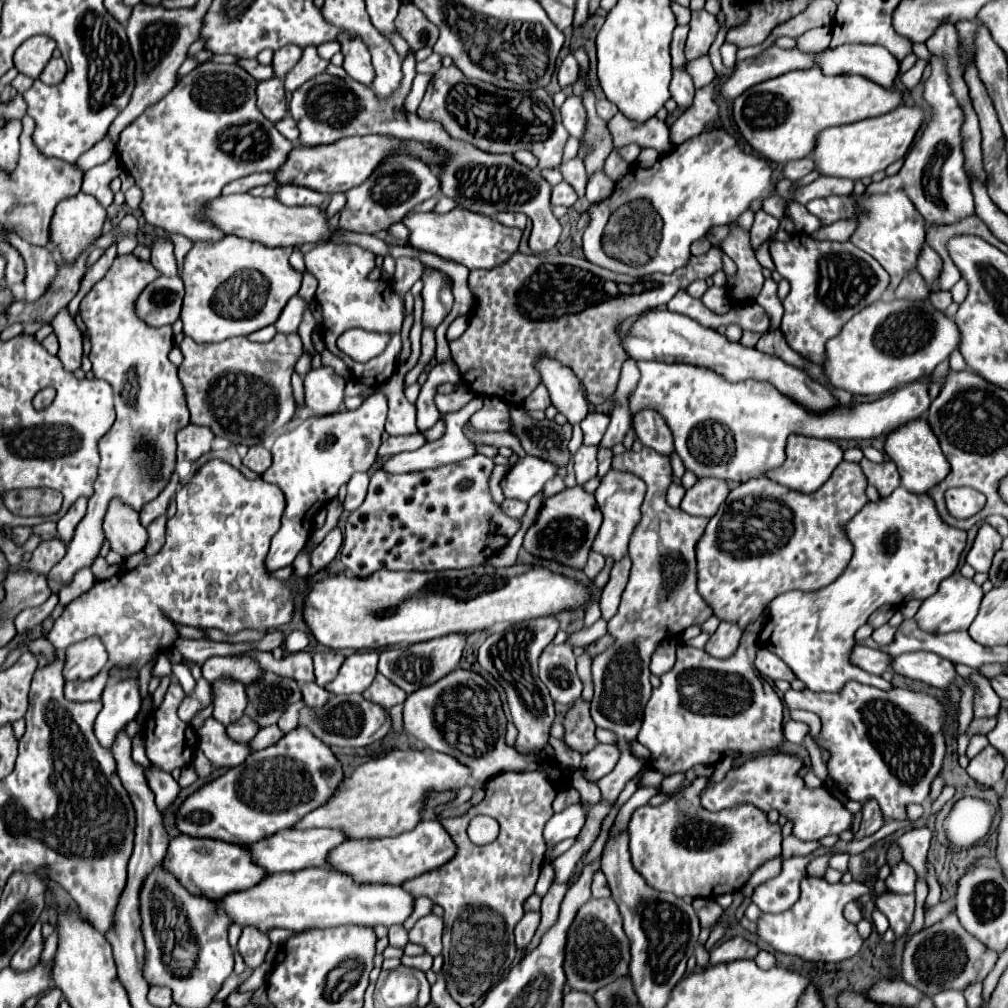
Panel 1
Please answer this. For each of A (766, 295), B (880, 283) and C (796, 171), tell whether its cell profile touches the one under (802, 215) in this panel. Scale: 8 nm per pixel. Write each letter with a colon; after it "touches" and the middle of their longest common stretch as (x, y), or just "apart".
A: apart
B: touches (803, 232)
C: apart

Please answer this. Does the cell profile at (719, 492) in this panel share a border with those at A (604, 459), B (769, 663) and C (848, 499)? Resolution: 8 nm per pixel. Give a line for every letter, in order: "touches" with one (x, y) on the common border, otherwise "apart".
A: apart
B: apart
C: touches (721, 504)

